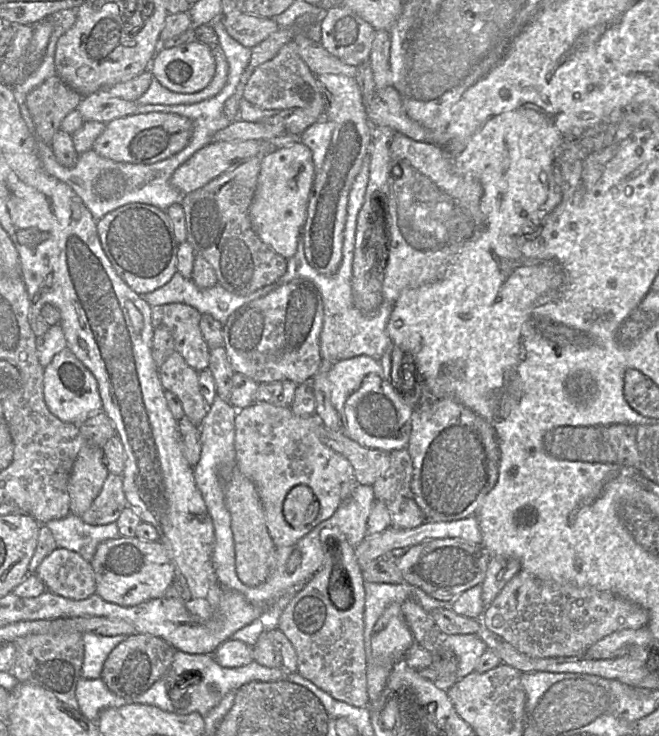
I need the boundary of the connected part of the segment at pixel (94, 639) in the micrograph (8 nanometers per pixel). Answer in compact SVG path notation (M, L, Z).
M91 632L84 633L84 660L81 677L85 679L100 678L107 657L127 637L127 635L102 636Z

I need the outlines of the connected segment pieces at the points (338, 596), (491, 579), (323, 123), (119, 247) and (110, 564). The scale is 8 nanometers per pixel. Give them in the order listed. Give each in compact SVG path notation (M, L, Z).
M337 529L322 534L324 560L321 569L292 599L279 617L277 629L292 643L297 654L297 673L311 681L335 700L354 707L368 707L367 662L364 645L365 591L362 569L354 548Z
M492 557L482 587L482 602L489 606L507 582L521 570L519 560L512 557Z
M322 118L307 128L300 136L300 143L306 145L312 152L316 173L323 167L334 128L333 122Z
M134 203L120 207L97 221L97 233L104 253L121 279L144 296L167 284L177 272L178 242L165 211Z
M119 536L100 543L90 562L95 574L96 594L106 602L123 607L139 605L165 595L175 577L175 566L166 547L159 541Z

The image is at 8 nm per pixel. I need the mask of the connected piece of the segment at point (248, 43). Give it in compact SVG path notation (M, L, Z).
M246 14L222 15L222 21L228 34L251 50L280 29L274 19Z

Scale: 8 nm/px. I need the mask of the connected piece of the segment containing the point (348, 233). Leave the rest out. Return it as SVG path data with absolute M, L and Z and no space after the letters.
M368 155L357 175L349 193L347 217L344 229L342 262L333 276L318 273L307 261L304 251L303 231L298 239L297 251L287 260L287 271L277 283L277 288L293 279L302 278L311 281L319 290L324 306L323 329L320 336L320 355L322 359L338 362L353 357L365 355L380 360L391 339L387 334L387 323L392 306L384 301L378 310L366 315L354 306L352 295L353 262L356 244L356 231L359 213L365 202L365 195L370 176L370 156Z

